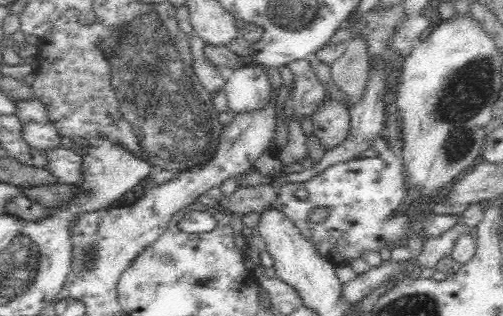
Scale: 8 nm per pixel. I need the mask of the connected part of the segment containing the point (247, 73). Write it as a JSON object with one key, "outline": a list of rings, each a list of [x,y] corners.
{"outline":[[[241,66],[225,76],[227,103],[236,113],[262,107],[270,95],[270,87],[268,74],[260,67]]]}

